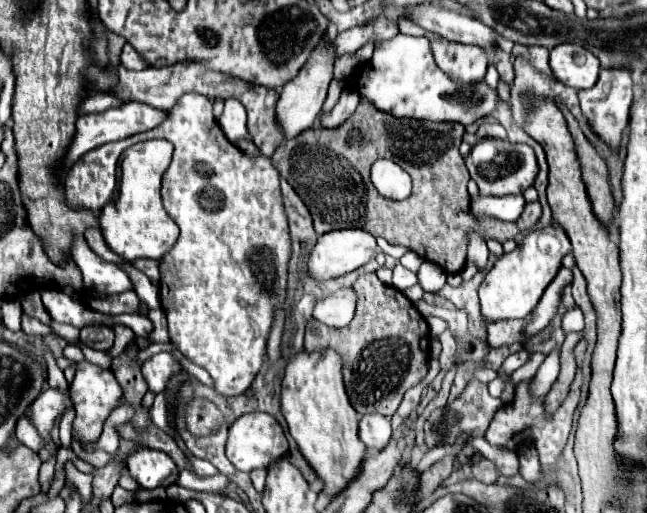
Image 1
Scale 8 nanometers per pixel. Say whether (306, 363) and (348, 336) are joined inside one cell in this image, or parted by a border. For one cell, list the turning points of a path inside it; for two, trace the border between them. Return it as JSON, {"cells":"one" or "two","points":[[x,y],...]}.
{"cells":"two","points":[[303,351],[314,353],[331,350],[336,351],[340,355],[343,362],[342,376],[346,394],[352,408],[360,416]]}

